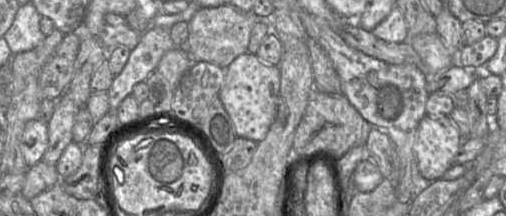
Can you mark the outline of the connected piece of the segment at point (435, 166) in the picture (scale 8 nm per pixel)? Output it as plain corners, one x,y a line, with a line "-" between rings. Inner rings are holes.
425,115
417,127
413,146
418,170
422,177
430,182
441,179
453,165
462,142
463,138
449,116

